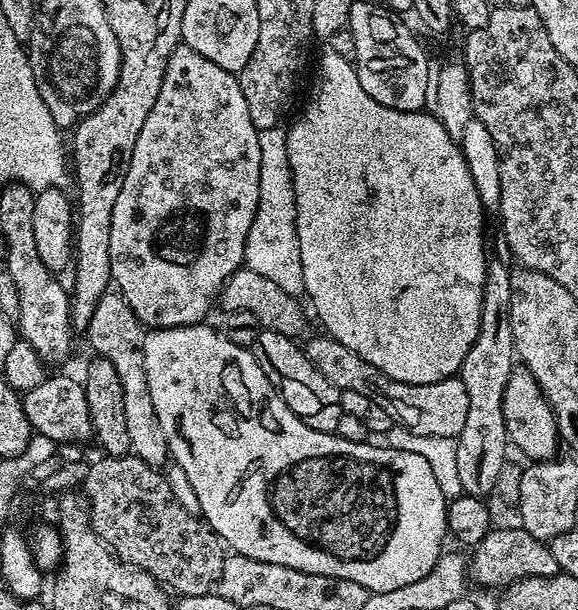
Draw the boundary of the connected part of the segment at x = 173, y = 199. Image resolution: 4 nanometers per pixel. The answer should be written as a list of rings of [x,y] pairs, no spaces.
[[[179,43],[173,54],[169,54],[169,62],[165,66],[165,78],[161,82],[161,94],[157,94],[157,102],[153,102],[153,110],[149,110],[149,118],[145,118],[141,134],[137,134],[137,146],[133,146],[133,158],[127,167],[125,182],[121,182],[121,194],[117,194],[117,203],[113,206],[113,222],[109,226],[111,279],[114,287],[125,298],[125,302],[129,302],[140,325],[151,330],[180,328],[208,319],[207,311],[211,307],[213,309],[216,307],[217,297],[223,290],[223,283],[237,269],[244,267],[245,242],[249,238],[249,226],[253,226],[253,218],[257,214],[260,186],[259,129],[253,126],[253,118],[249,118],[249,106],[245,106],[245,94],[241,94],[238,75],[221,70],[217,62],[209,62],[209,58],[205,58],[205,54],[197,54],[197,50],[193,50],[190,43]]]

